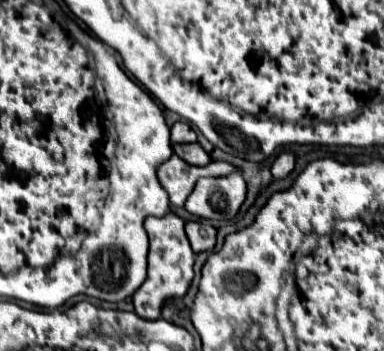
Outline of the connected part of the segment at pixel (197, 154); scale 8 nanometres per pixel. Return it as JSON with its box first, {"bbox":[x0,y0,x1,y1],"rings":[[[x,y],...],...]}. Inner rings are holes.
{"bbox":[174,142,210,166],"rings":[[[194,142],[194,144],[174,144],[174,154],[186,160],[188,164],[194,166],[206,166],[210,162],[210,156],[204,152],[204,148]]]}

